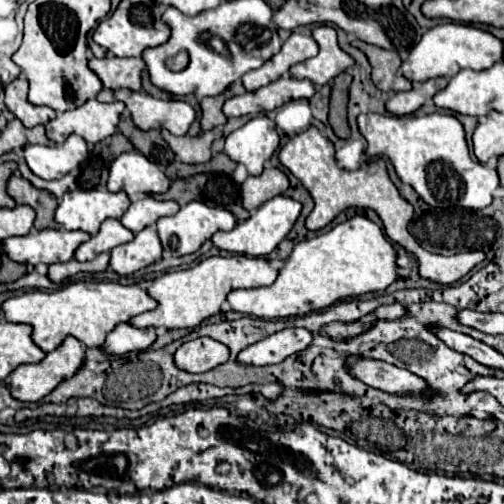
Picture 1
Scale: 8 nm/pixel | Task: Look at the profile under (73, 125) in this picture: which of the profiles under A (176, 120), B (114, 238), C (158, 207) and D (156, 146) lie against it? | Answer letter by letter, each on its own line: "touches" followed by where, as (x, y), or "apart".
A: touches (121, 102)
B: apart
C: apart
D: touches (119, 119)

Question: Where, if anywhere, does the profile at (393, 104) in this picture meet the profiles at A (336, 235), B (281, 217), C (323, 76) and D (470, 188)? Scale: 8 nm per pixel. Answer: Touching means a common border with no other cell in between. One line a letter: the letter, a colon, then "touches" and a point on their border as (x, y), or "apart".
A: apart
B: apart
C: apart
D: touches (400, 115)

